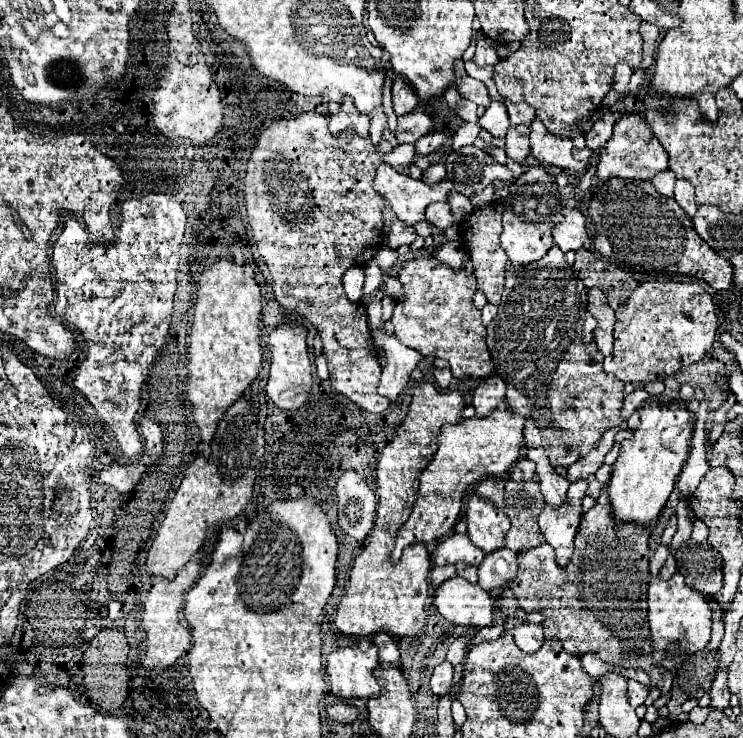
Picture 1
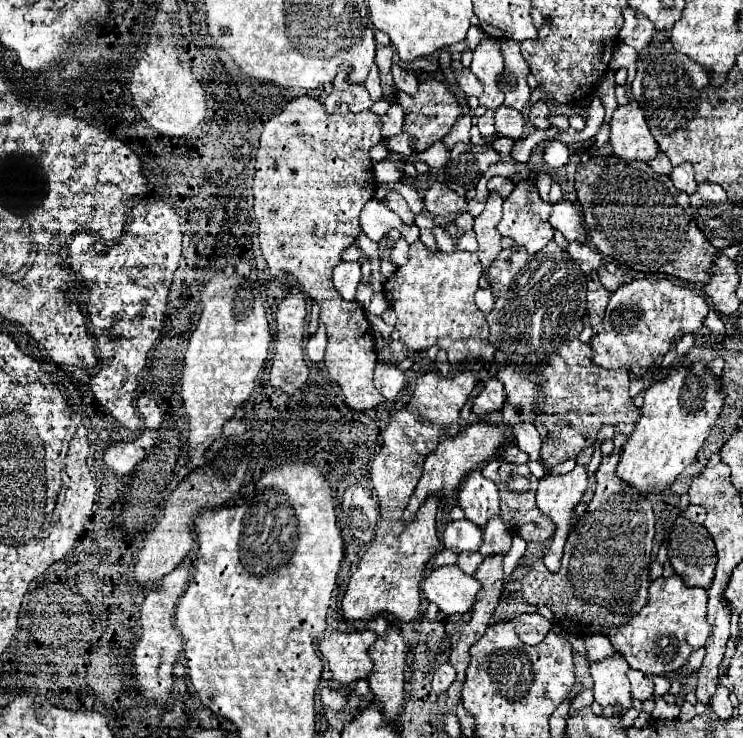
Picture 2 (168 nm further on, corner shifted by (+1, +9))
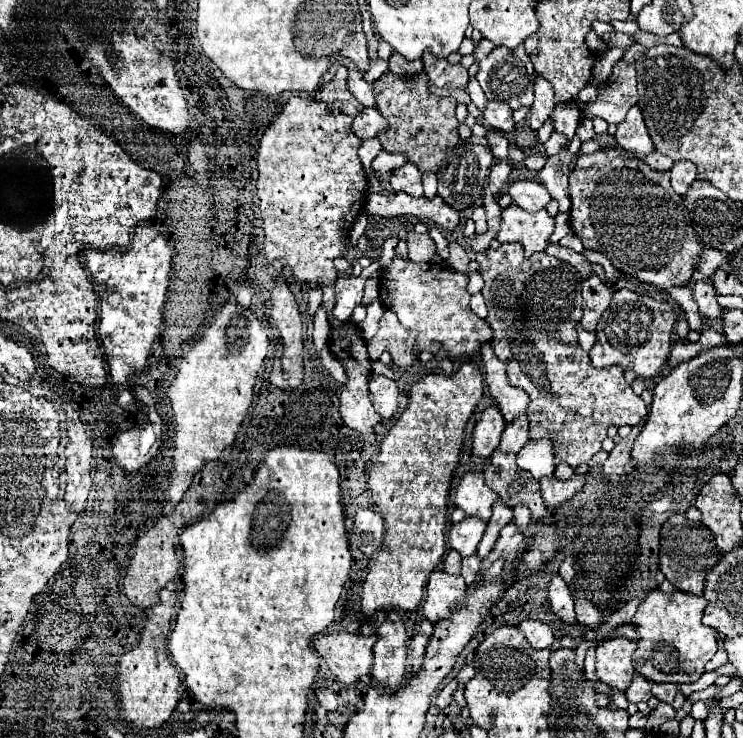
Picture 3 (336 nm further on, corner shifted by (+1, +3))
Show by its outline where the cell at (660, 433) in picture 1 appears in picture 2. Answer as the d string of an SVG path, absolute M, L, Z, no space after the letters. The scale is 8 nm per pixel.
M701 361L677 367L663 381L655 381L645 391L645 403L641 407L643 415L629 441L623 445L621 461L617 465L621 479L637 487L643 495L647 495L649 487L661 491L671 485L677 475L695 461L711 427L721 415L723 405L725 395L719 387L719 379Z

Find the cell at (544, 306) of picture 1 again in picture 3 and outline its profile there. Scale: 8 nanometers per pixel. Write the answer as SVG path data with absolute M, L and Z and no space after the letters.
M503 243L495 251L489 249L485 253L477 253L475 261L481 265L479 273L485 279L481 293L489 307L487 323L493 329L493 351L507 365L509 383L525 389L531 397L527 407L531 439L537 441L547 437L555 443L555 465L567 463L571 467L579 467L581 463L587 463L601 449L601 441L607 437L607 429L611 425L639 425L647 417L647 405L625 383L623 369L595 369L589 355L577 343L575 325L579 323L583 309L581 277L573 265L547 253L535 253L531 259L525 259L519 243Z

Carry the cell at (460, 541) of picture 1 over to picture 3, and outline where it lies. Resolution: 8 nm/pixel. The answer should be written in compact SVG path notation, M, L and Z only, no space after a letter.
M465 517L461 523L449 529L449 547L461 557L471 557L477 553L477 545L485 533L485 521L477 517Z

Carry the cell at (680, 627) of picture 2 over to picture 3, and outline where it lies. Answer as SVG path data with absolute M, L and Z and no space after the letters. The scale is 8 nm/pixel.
M655 589L639 605L631 623L617 625L609 637L627 637L637 643L633 653L633 667L639 675L655 683L693 683L705 671L705 663L717 651L717 633L701 623L705 597L683 591L663 593Z

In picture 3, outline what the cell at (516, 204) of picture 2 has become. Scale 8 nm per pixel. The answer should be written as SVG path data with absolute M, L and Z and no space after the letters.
M511 203L501 213L501 229L497 233L497 239L501 243L519 241L525 249L525 257L531 257L533 253L547 249L553 229L555 219L545 209L529 213L519 205Z

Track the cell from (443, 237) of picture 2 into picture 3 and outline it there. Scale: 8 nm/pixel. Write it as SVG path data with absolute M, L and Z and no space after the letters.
M455 241L449 243L449 259L445 261L451 269L467 273L467 265L469 265L469 253Z

